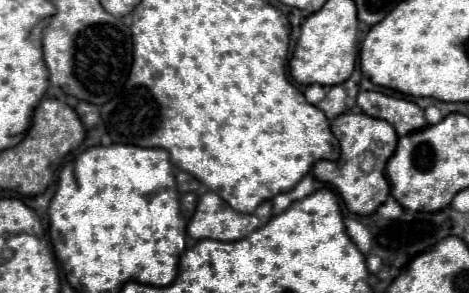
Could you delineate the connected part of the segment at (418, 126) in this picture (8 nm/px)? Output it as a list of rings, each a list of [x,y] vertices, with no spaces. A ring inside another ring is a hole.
[[[360,92],[358,106],[372,118],[384,118],[394,126],[398,136],[422,130],[428,122],[424,118],[424,110],[418,108],[412,100],[394,98],[382,92]]]

